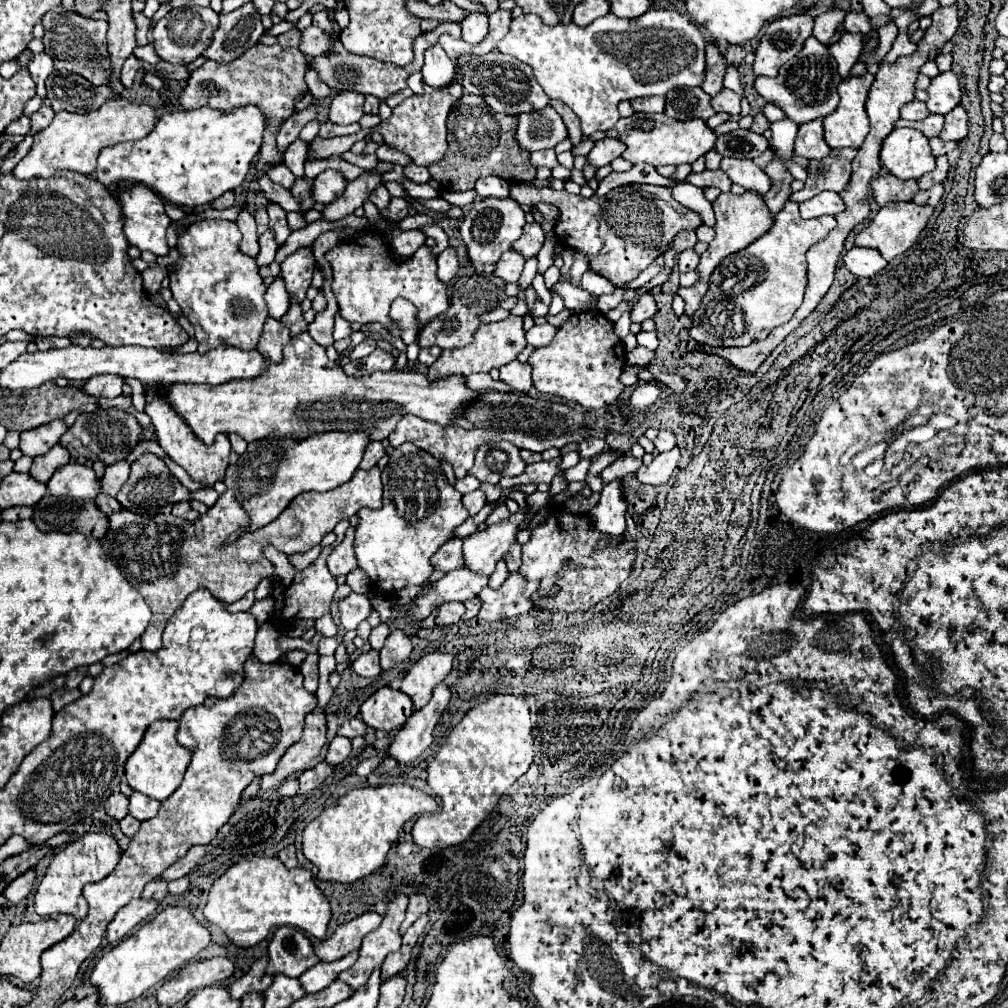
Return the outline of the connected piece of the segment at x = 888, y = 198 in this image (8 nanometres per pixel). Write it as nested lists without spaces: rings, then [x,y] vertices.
[[[892,174],[872,180],[872,194],[880,206],[888,202],[910,202],[918,192],[916,180],[900,180]]]

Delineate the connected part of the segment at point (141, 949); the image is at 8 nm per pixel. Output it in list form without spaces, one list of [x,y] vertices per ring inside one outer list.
[[[168,906],[102,956],[90,974],[90,982],[100,994],[100,1004],[124,1004],[166,980],[174,970],[196,958],[208,944],[210,932],[196,922],[190,910],[182,906]]]

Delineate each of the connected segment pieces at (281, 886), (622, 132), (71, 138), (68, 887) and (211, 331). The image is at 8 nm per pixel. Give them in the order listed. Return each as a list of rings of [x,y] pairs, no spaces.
[[[254,856],[230,866],[210,888],[204,916],[218,926],[236,946],[254,946],[274,928],[292,926],[310,938],[324,940],[330,922],[330,904],[316,888],[312,872],[306,868],[288,870],[280,858]]]
[[[636,112],[630,118],[620,118],[616,122],[616,130],[618,132],[606,132],[606,136],[618,138],[620,142],[626,144],[622,158],[632,164],[640,164],[640,162],[646,162],[652,166],[664,166],[664,164],[680,166],[684,162],[692,164],[702,154],[712,150],[714,142],[716,142],[716,134],[704,124],[704,120],[680,122],[680,120],[668,118],[666,114]]]
[[[112,98],[102,108],[86,114],[58,112],[48,128],[34,134],[32,150],[18,162],[14,174],[18,178],[50,178],[58,170],[74,170],[80,174],[92,174],[96,170],[98,152],[106,146],[126,140],[138,140],[148,136],[156,126],[156,108],[140,104],[128,98]]]
[[[86,834],[80,840],[68,844],[52,858],[38,890],[34,896],[34,906],[40,916],[52,914],[72,914],[76,920],[84,920],[88,904],[82,898],[82,888],[90,882],[100,882],[116,868],[120,858],[118,842],[108,834]]]
[[[228,220],[194,222],[178,238],[182,260],[176,262],[176,270],[170,274],[170,290],[184,316],[194,324],[200,354],[220,344],[252,350],[258,348],[262,338],[262,326],[268,318],[264,304],[266,286],[256,260],[240,252],[240,238],[236,222]]]

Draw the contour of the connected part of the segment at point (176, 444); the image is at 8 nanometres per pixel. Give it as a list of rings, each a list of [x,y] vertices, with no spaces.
[[[156,398],[152,404],[148,404],[146,414],[152,418],[152,424],[156,428],[156,438],[158,438],[158,444],[162,446],[162,450],[178,466],[182,466],[192,480],[202,482],[206,488],[212,488],[216,482],[224,480],[224,474],[226,474],[226,468],[228,468],[228,454],[230,454],[228,436],[224,436],[224,434],[216,436],[216,442],[212,446],[200,444],[196,440],[196,436],[192,436],[188,432],[188,426],[184,424],[184,420],[180,420],[180,416],[176,416],[176,412],[172,412],[172,408],[168,408],[168,402],[162,400],[162,398]]]

